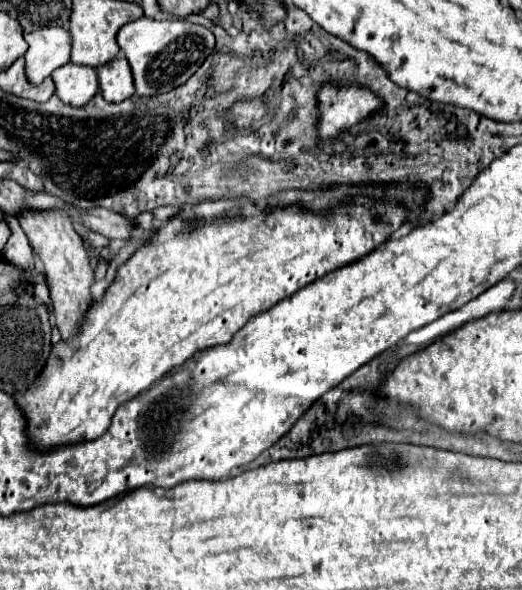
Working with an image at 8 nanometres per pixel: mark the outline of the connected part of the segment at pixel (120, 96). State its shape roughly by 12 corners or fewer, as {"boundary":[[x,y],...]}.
{"boundary":[[125,55],[105,63],[99,87],[107,103],[135,95]]}

